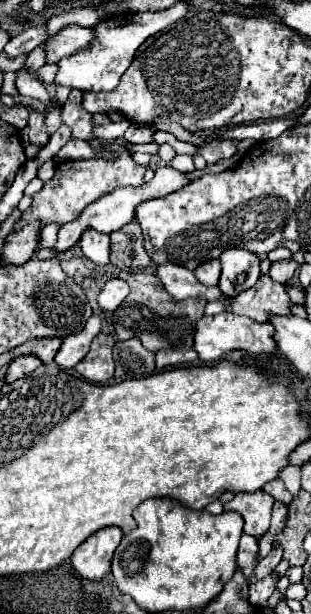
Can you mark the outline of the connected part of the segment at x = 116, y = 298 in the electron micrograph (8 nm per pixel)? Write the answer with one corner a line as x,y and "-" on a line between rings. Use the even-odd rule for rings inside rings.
114,278
110,282
106,282
106,286
102,288
100,296
98,296
98,304
102,306
102,310
116,310
124,298
128,296
128,284
120,278

